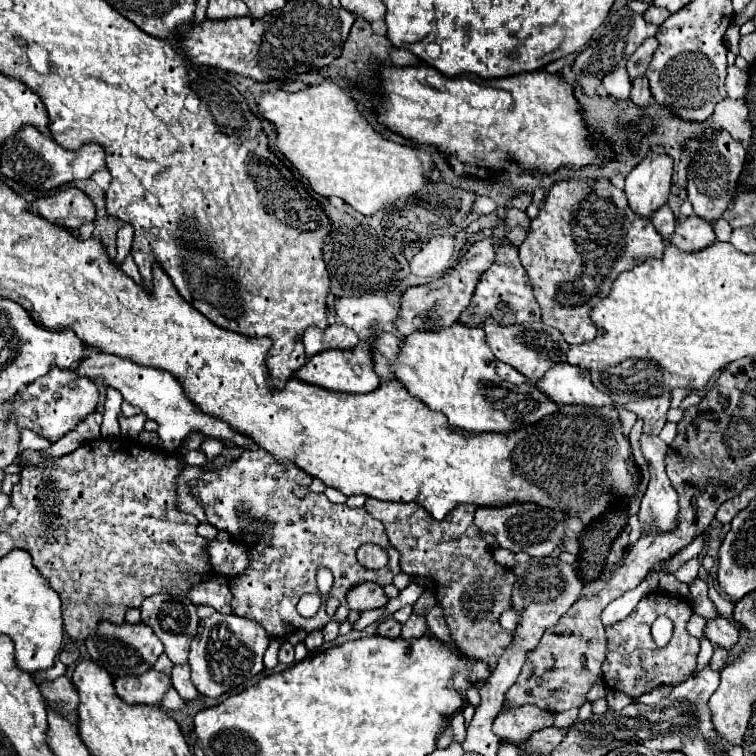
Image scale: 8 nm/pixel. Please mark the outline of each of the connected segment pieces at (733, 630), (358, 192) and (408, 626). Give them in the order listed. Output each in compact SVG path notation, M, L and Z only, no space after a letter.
M717 618L717 620L709 620L705 626L705 636L711 640L711 644L715 648L725 648L725 650L733 650L733 646L739 640L739 630L735 624L731 624L725 618Z
M323 82L309 86L305 90L299 90L295 94L289 92L265 92L257 102L259 116L269 120L275 126L277 134L277 152L283 156L287 164L291 164L293 170L299 172L301 178L307 180L307 190L321 194L325 198L337 196L345 204L349 204L359 214L375 214L381 210L391 208L395 202L406 201L411 194L419 192L425 184L429 184L423 176L425 170L433 168L431 156L423 150L395 144L381 134L377 134L367 122L361 118L355 102L349 98L349 94L333 82Z
M411 612L409 620L403 624L403 638L417 638L427 632L427 622L425 622L425 612Z

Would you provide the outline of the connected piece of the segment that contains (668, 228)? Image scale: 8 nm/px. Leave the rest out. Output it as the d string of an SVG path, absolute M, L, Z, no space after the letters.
M661 206L653 218L651 218L651 224L657 228L657 232L661 234L661 238L665 240L665 244L669 246L671 244L671 234L675 230L675 216L673 212L669 210L669 206Z

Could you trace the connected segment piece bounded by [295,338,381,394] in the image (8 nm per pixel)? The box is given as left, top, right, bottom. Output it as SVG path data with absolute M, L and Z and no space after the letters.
M371 338L361 340L353 352L321 352L317 356L311 356L305 366L295 372L295 378L301 382L331 390L331 392L355 392L355 394L365 394L373 392L381 380L373 372L373 362L371 362Z

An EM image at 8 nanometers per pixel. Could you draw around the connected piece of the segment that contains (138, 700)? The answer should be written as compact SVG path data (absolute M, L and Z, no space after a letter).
M147 670L139 676L121 676L115 678L115 694L127 704L157 704L167 688L171 688L169 676Z

